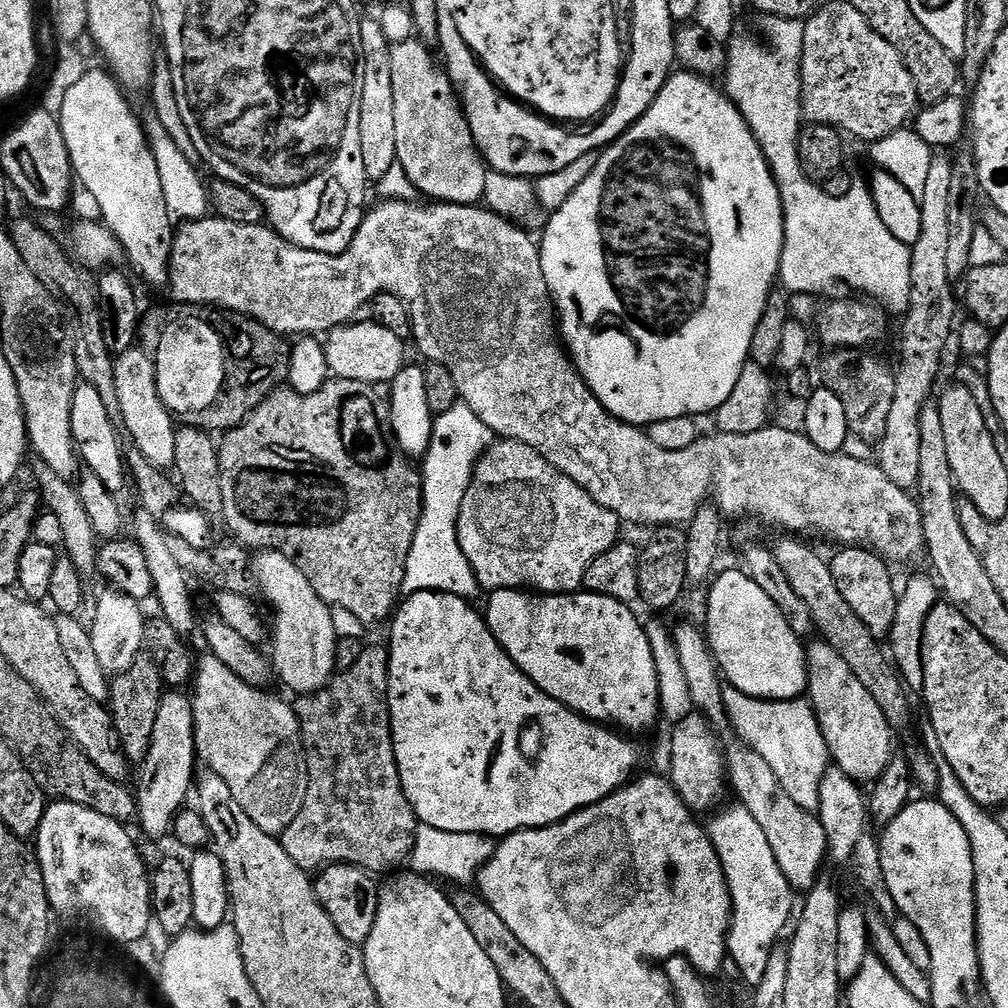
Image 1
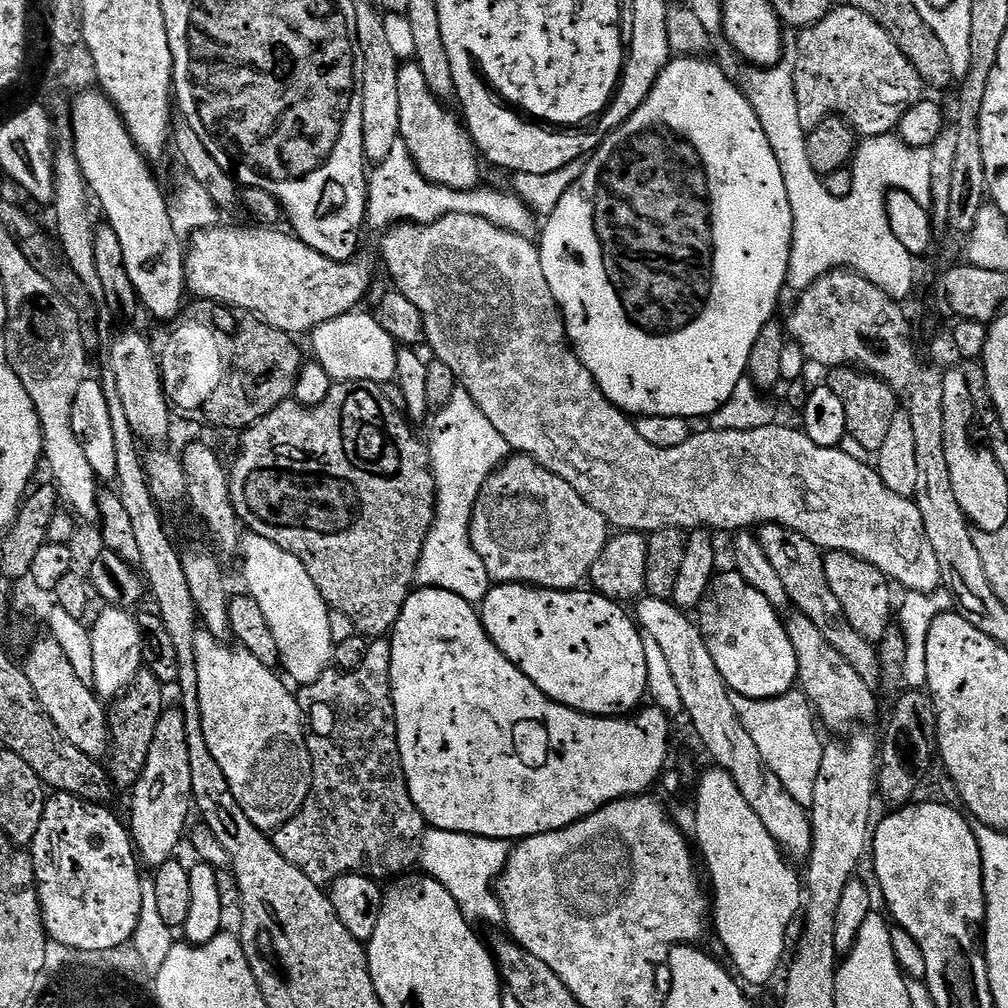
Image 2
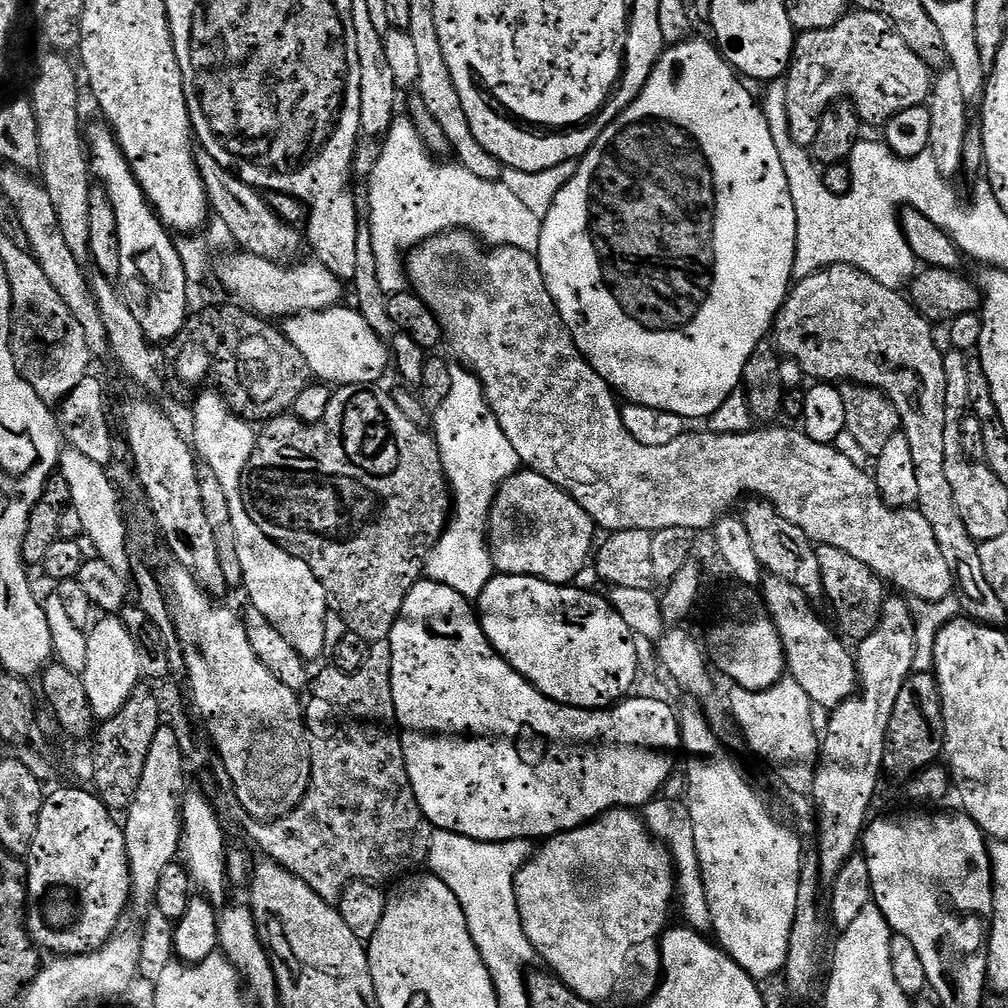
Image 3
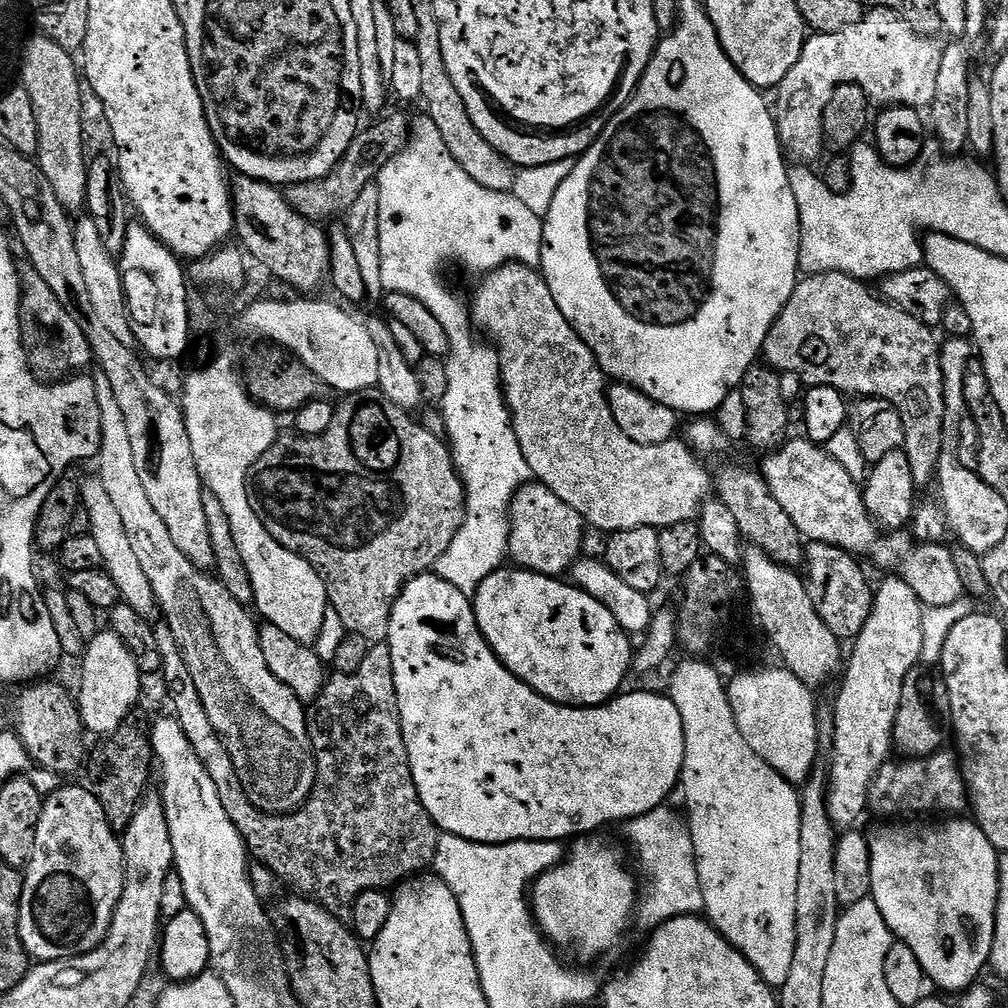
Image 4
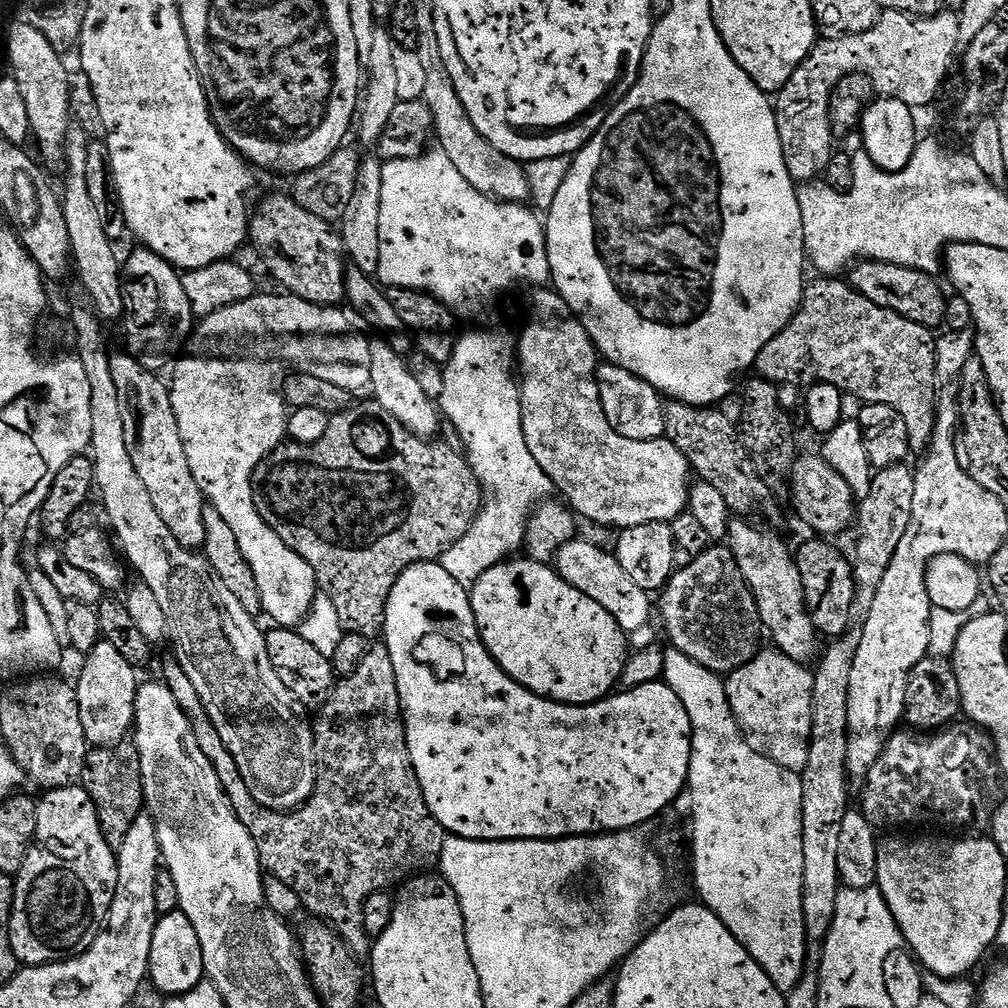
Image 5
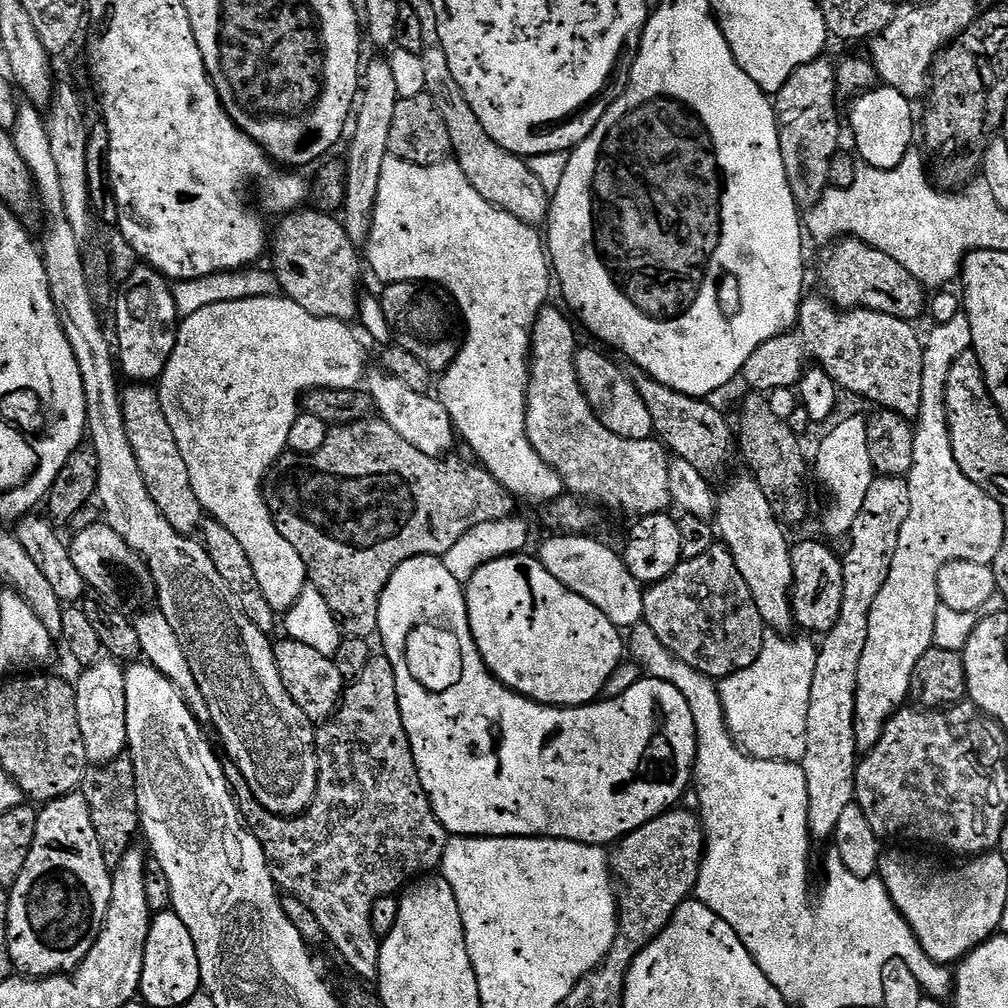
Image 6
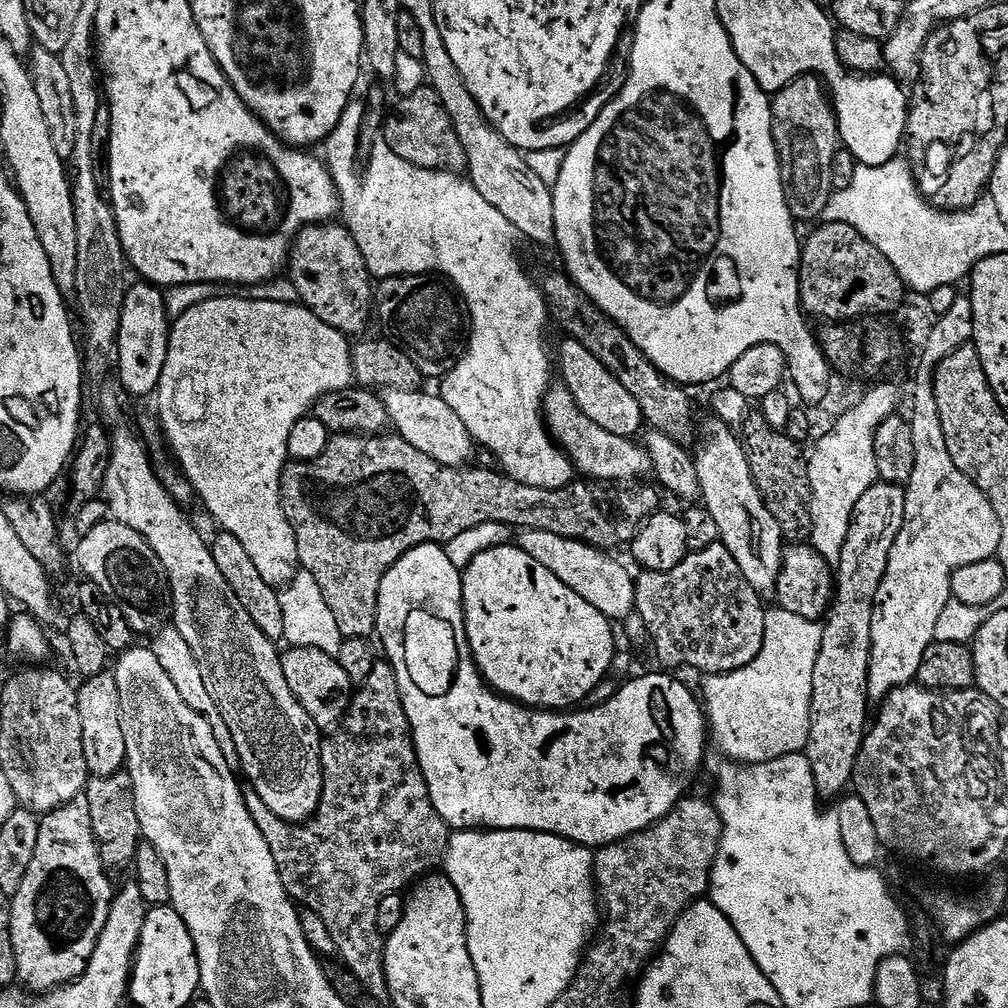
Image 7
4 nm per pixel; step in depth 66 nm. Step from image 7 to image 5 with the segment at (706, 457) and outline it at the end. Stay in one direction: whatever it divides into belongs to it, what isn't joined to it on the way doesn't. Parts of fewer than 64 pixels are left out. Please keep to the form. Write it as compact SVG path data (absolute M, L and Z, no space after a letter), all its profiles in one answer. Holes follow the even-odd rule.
M736 518L728 526L728 534L726 537L727 547L732 549L734 558L738 562L738 570L742 570L742 578L746 578L746 582L750 586L750 590L754 594L754 602L758 602L758 614L760 622L765 633L772 635L775 651L786 654L790 658L801 662L808 662L812 655L815 657L816 640L818 641L818 633L814 622L810 618L810 614L806 610L806 602L804 601L804 591L802 590L802 574L798 574L798 566L793 549L784 545L784 540L780 536L775 536L772 532L767 532L764 528L759 528L753 521L748 518Z

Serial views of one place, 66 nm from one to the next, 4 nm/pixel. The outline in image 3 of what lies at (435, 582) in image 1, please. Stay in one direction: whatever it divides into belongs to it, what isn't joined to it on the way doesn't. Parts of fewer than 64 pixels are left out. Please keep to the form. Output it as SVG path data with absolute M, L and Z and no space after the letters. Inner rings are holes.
M452 367L450 394L442 406L434 409L434 416L434 435L442 454L452 507L444 533L428 555L426 576L442 586L450 586L450 590L458 590L458 594L470 602L476 602L494 575L492 555L488 549L488 515L492 503L502 482L521 471L522 465L514 446L510 446L510 438L502 434L502 426L498 426L494 410L490 410L480 379L467 368Z

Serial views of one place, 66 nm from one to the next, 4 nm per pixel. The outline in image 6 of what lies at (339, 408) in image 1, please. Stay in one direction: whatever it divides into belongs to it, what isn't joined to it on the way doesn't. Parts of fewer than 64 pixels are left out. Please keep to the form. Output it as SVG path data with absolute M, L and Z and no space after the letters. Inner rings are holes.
M379 418L359 420L333 427L322 450L297 456L285 454L277 460L264 481L268 509L280 525L282 538L298 550L308 567L311 587L326 598L330 610L339 618L343 635L372 638L378 632L378 606L390 574L410 558L444 557L446 550L474 526L506 520L518 507L516 497L507 492L479 463L440 459L410 446L394 426Z

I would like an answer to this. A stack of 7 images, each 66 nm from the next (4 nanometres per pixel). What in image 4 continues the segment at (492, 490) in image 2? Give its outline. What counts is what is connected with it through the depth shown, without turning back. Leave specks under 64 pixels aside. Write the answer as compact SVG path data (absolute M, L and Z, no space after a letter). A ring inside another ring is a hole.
M539 482L521 484L508 508L508 555L511 563L528 572L563 577L577 560L584 544L584 520L554 490Z

